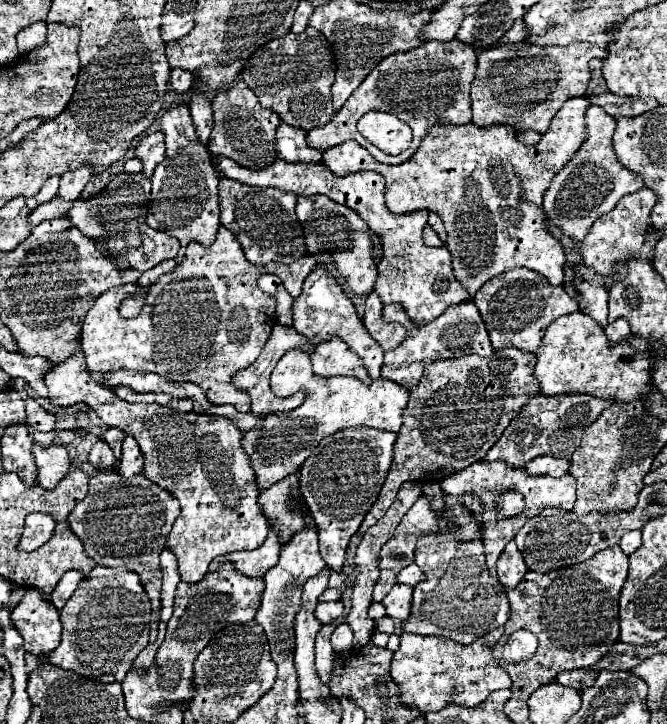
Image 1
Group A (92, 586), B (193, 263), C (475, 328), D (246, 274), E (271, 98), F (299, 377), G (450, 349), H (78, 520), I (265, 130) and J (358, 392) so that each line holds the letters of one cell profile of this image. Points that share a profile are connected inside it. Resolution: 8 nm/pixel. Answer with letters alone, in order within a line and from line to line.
A
B D
C G
E
F J
H
I

